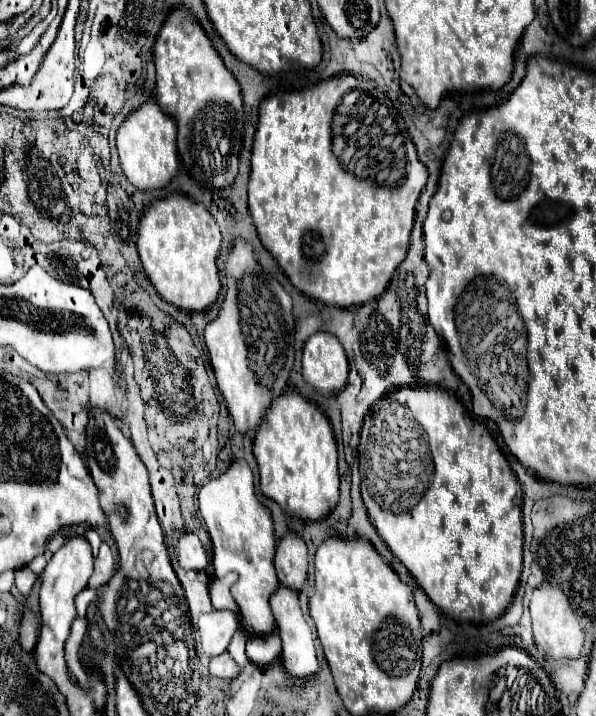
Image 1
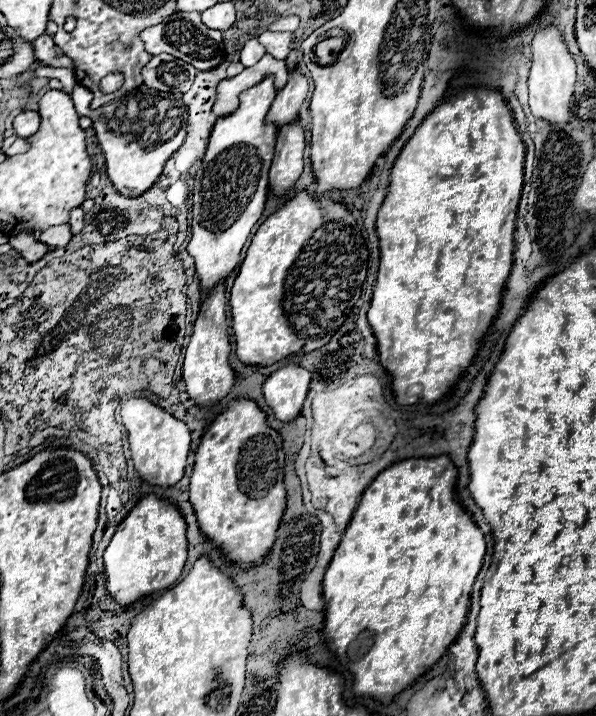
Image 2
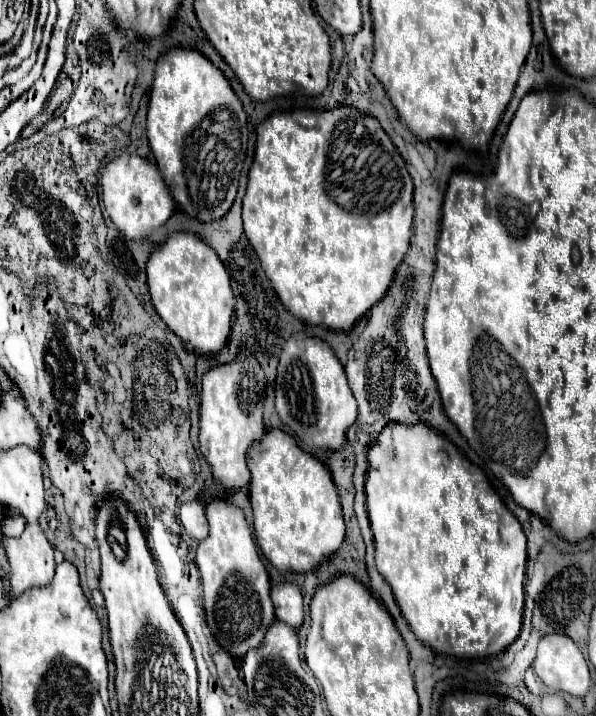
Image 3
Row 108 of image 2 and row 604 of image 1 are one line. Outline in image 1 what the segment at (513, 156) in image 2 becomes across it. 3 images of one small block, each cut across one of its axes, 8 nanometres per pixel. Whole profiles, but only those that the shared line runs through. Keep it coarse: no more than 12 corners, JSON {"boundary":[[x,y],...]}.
{"boundary":[[444,388],[366,414],[368,516],[434,604],[492,622],[522,492]]}

